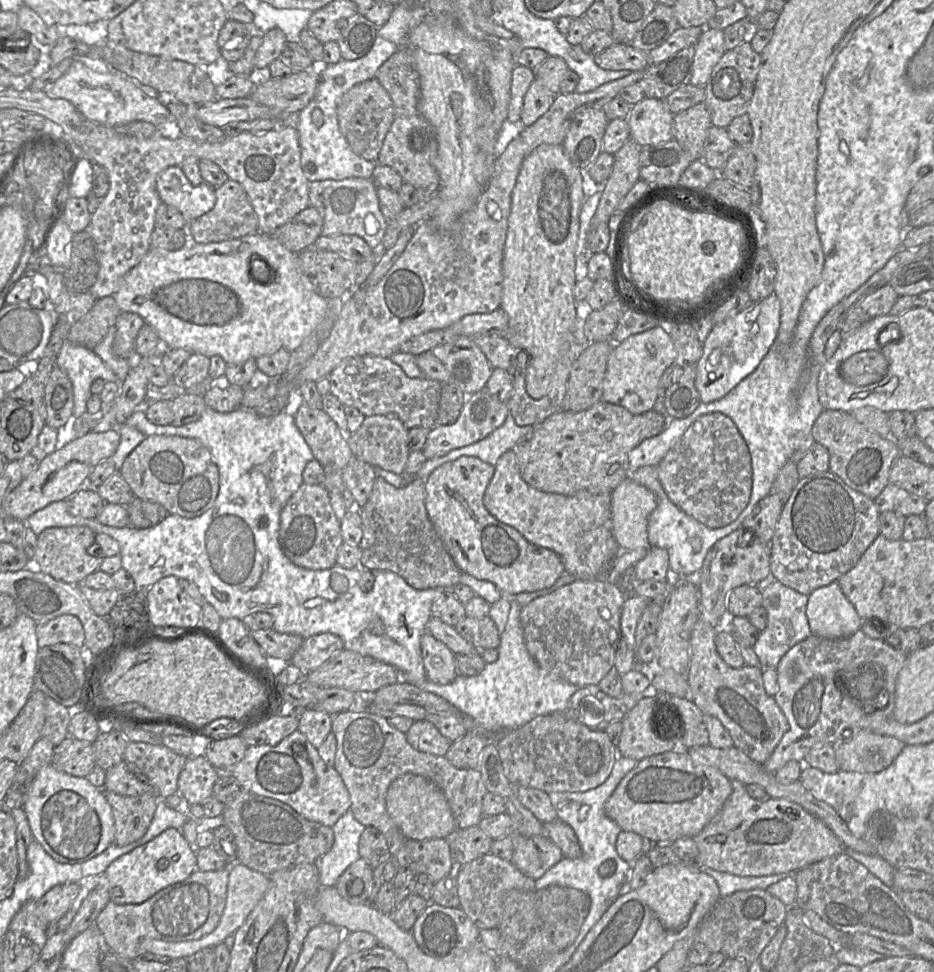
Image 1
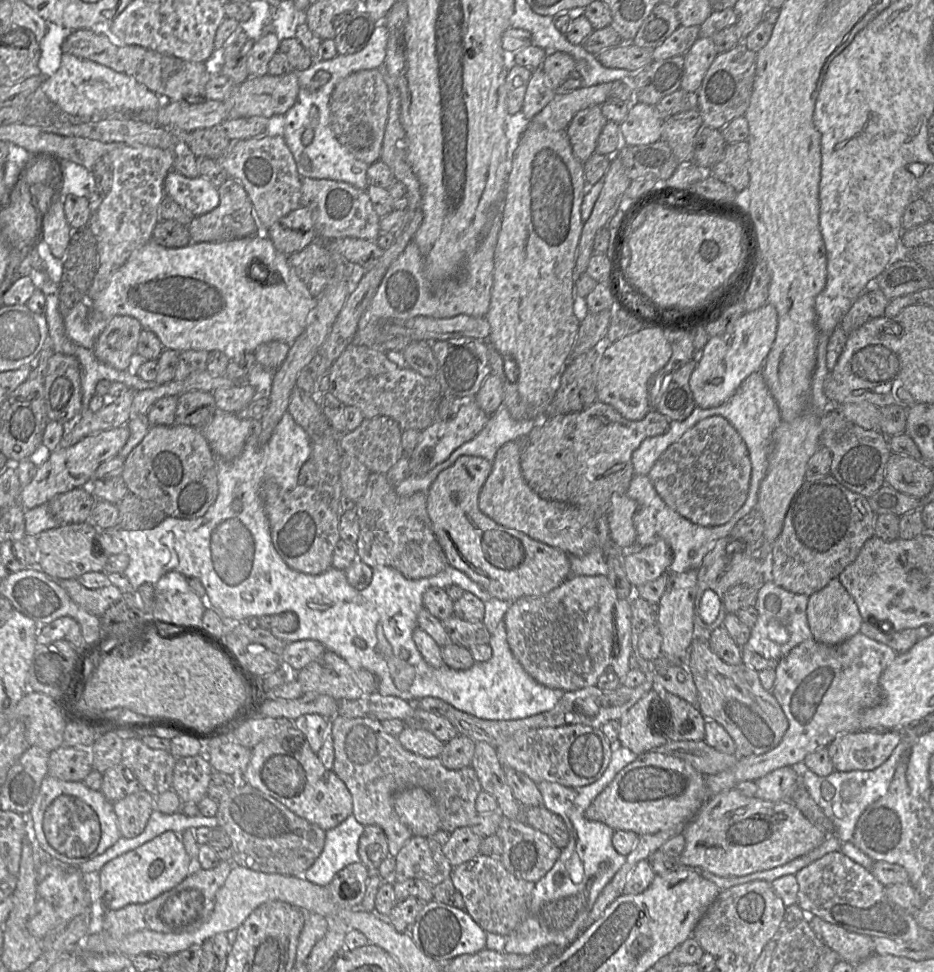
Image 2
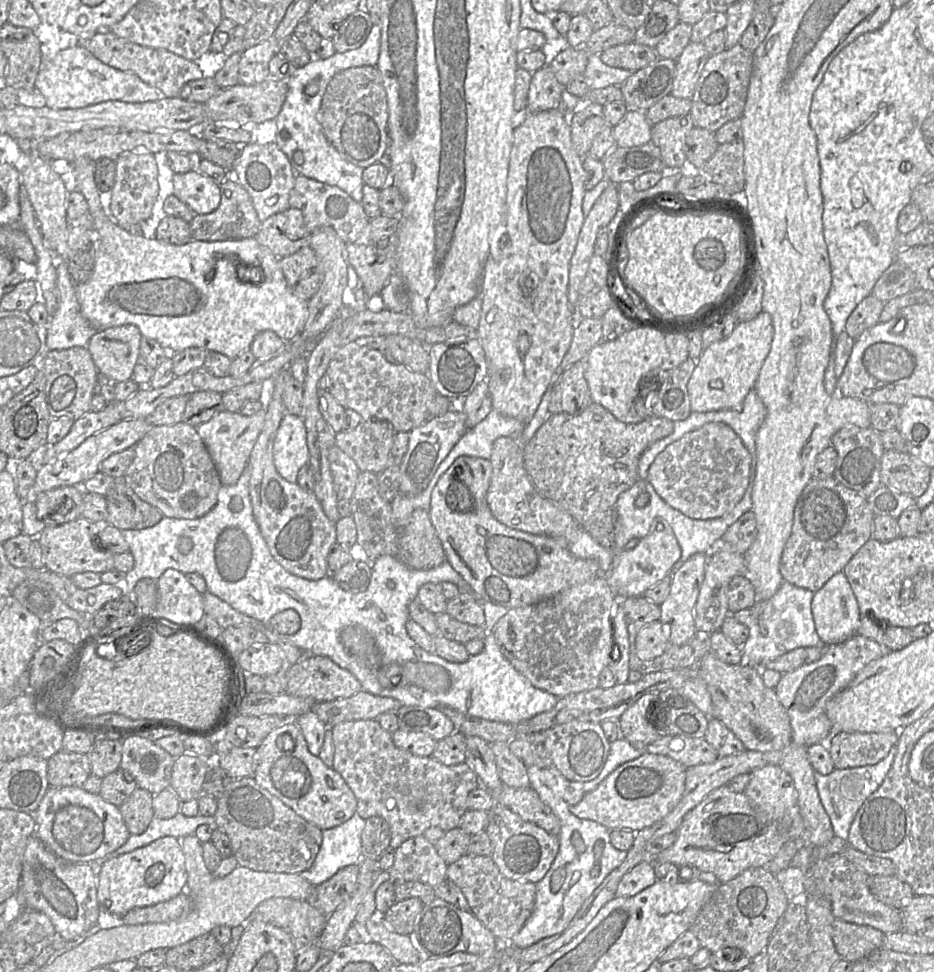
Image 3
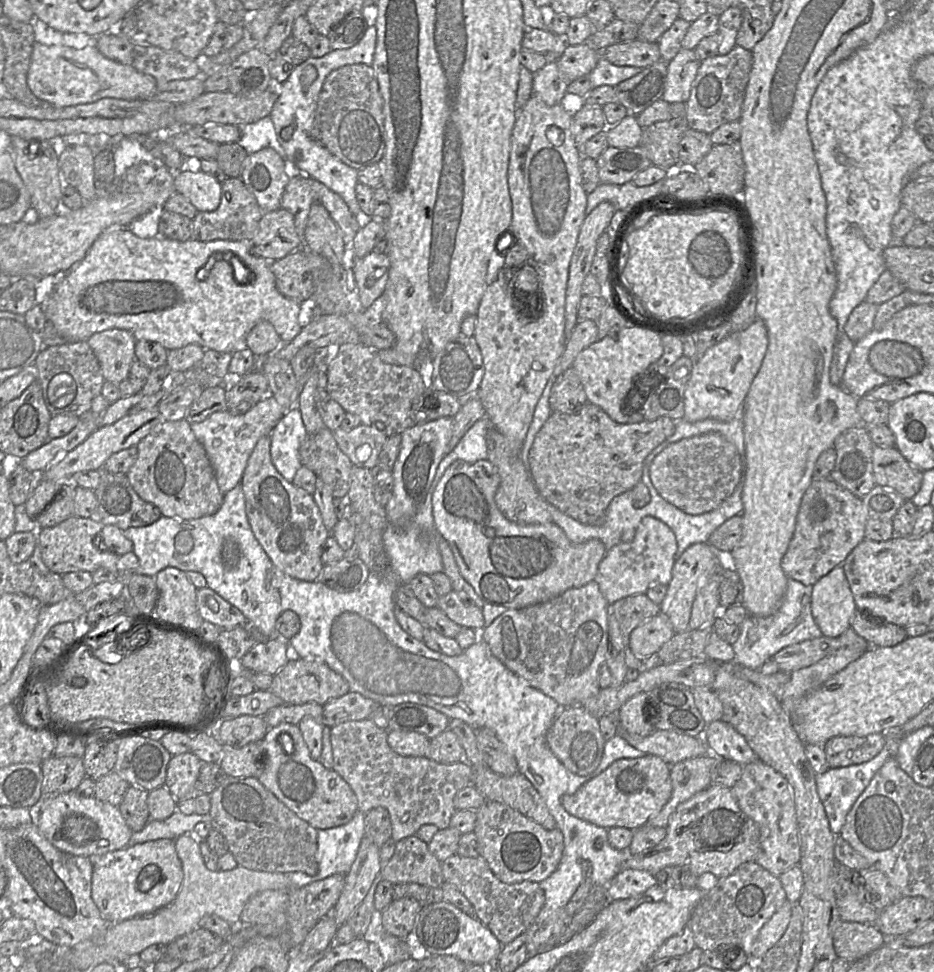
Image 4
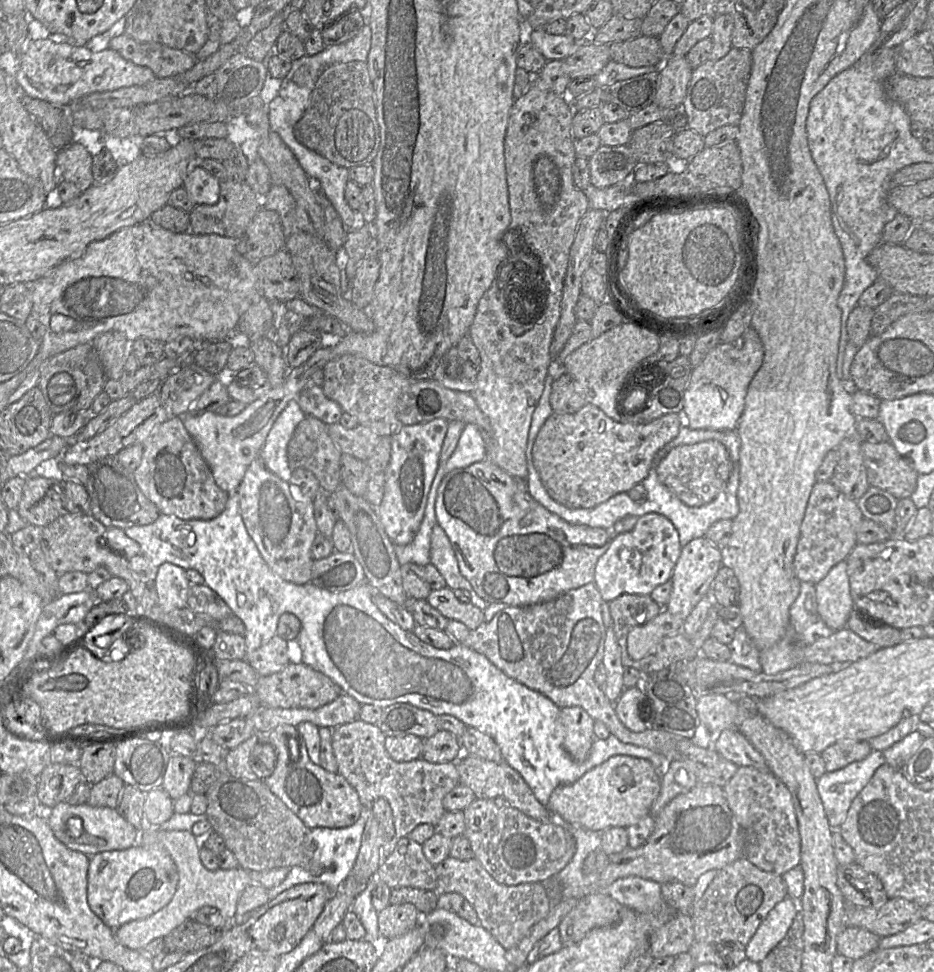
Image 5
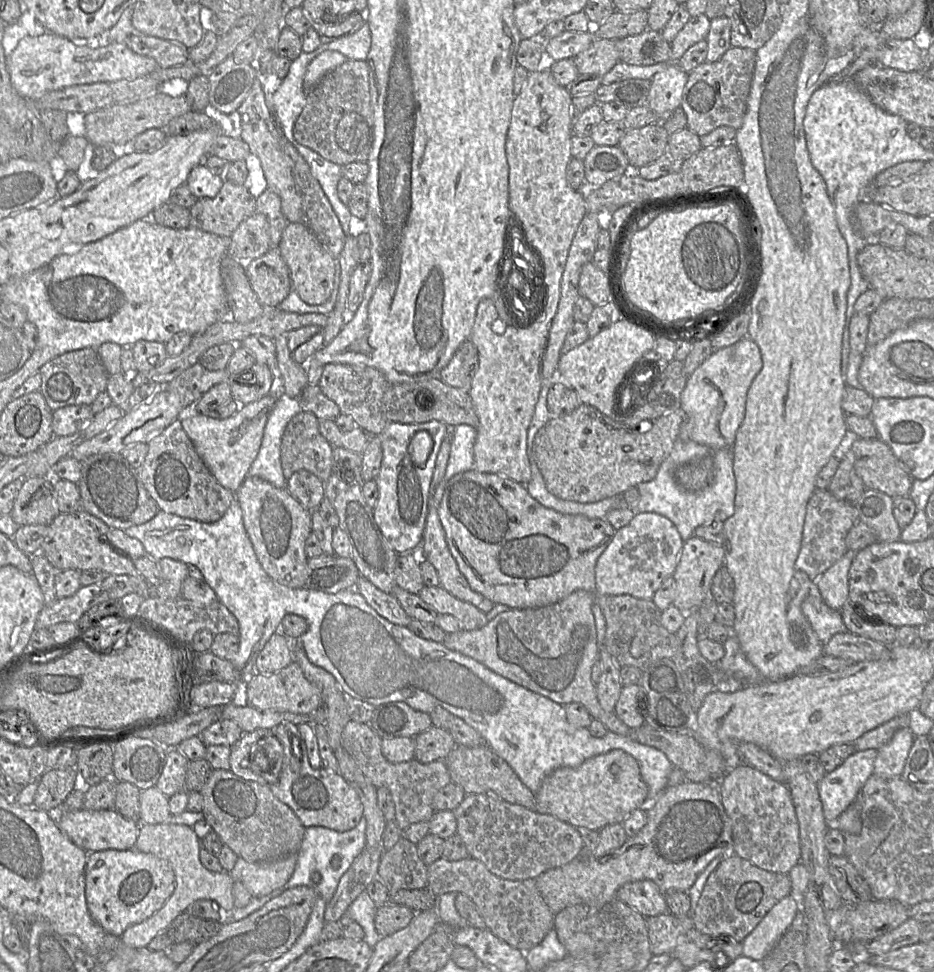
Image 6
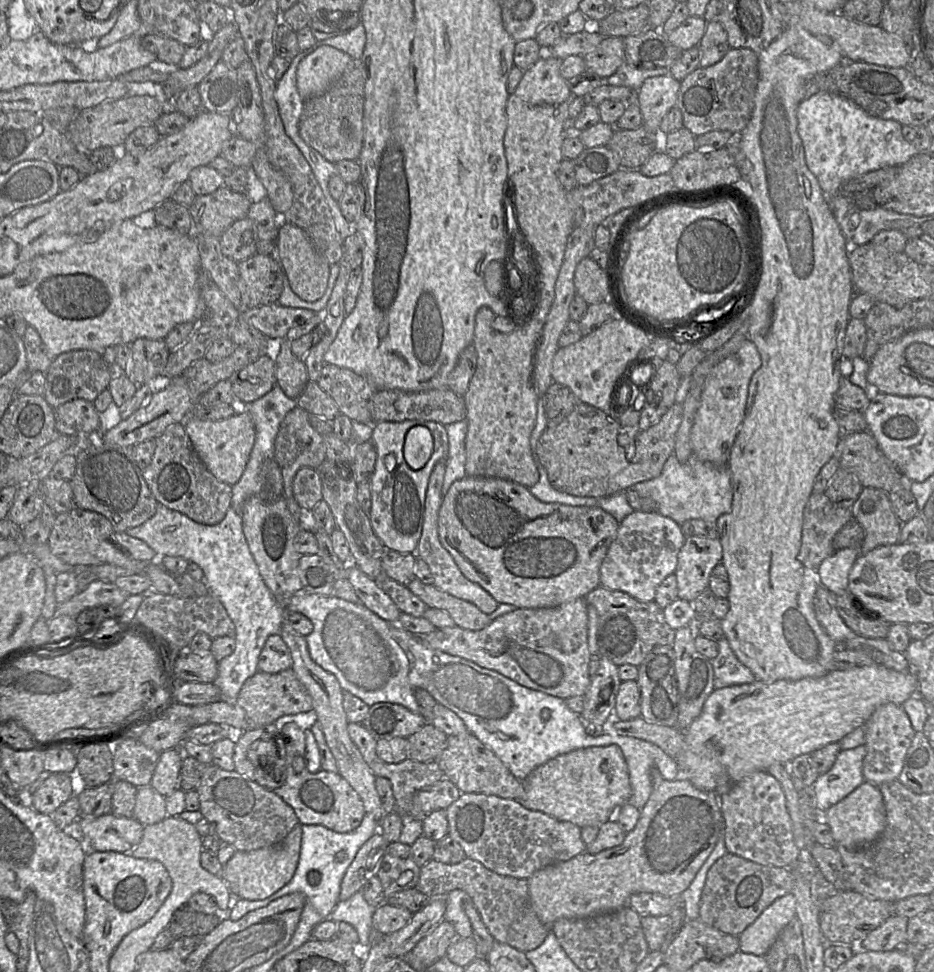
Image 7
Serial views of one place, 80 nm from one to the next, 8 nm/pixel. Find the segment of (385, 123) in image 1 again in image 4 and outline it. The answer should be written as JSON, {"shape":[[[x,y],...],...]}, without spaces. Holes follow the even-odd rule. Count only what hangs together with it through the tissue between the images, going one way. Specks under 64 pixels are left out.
{"shape":[[[345,65],[326,77],[309,136],[340,161],[357,170],[382,159],[385,151],[383,100],[371,65]]]}

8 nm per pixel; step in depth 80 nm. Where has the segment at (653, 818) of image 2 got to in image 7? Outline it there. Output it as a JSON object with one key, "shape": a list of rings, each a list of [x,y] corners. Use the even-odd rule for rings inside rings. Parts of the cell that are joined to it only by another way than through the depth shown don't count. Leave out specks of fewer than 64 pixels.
{"shape":[[[615,745],[588,747],[559,755],[535,768],[523,781],[524,793],[517,800],[525,808],[539,811],[557,820],[567,821],[580,829],[601,826],[611,820],[616,810],[629,803],[632,795],[628,766],[622,750]]]}

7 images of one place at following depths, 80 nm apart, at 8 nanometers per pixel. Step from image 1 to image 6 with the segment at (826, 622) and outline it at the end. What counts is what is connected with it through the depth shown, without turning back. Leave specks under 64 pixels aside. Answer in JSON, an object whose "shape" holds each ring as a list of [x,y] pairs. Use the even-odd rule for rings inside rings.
{"shape":[[[847,551],[817,580],[820,594],[828,607],[841,612],[849,600],[849,570],[857,551]]]}

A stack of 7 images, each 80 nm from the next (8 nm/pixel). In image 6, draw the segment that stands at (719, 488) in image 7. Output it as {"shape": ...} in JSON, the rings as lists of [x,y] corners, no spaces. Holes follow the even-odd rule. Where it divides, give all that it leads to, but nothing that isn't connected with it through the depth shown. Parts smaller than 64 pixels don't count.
{"shape":[[[732,447],[714,450],[712,458],[713,478],[711,482],[704,489],[695,492],[682,488],[675,480],[674,472],[679,466],[702,458],[692,457],[682,462],[666,461],[665,459],[653,480],[636,486],[640,499],[635,506],[634,513],[654,512],[667,517],[676,526],[684,542],[694,535],[698,526],[719,521],[724,522],[730,518],[735,512],[736,496]]]}

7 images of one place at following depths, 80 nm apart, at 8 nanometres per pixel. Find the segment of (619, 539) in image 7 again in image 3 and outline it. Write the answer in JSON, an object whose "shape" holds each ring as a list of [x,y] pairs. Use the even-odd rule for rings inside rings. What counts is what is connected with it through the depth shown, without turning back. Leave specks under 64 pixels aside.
{"shape":[[[657,518],[650,527],[650,534],[640,539],[635,548],[622,550],[617,553],[613,558],[608,573],[601,575],[606,577],[610,588],[618,600],[638,597],[667,576],[671,576],[673,566],[680,556],[681,548],[672,528],[664,519]]]}

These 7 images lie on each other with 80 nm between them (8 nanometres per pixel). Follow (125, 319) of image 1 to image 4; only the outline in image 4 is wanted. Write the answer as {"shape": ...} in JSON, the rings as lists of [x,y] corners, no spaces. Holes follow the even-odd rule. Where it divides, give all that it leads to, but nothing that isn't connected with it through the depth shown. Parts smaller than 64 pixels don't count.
{"shape":[[[108,329],[93,334],[87,342],[97,357],[106,381],[118,385],[130,377],[137,342],[130,331]]]}

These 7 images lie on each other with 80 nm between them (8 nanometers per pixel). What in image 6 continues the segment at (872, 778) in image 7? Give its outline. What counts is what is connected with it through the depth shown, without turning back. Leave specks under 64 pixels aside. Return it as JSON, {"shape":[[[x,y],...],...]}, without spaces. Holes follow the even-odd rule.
{"shape":[[[909,727],[897,730],[890,741],[878,749],[873,774],[882,778],[900,777],[914,738]]]}

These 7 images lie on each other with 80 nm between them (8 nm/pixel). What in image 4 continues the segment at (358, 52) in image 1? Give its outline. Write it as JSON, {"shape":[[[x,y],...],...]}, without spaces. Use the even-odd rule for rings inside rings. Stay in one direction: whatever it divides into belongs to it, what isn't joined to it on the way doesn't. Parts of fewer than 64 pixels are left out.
{"shape":[[[362,10],[349,13],[328,34],[331,49],[348,49],[355,46],[368,27]]]}

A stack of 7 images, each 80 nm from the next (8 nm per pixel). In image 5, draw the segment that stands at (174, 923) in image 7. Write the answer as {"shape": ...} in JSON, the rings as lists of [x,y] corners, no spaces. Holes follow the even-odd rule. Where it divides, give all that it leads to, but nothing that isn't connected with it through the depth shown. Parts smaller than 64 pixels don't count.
{"shape":[[[189,918],[164,936],[164,950],[195,952],[213,945],[222,932],[222,929],[216,929]]]}

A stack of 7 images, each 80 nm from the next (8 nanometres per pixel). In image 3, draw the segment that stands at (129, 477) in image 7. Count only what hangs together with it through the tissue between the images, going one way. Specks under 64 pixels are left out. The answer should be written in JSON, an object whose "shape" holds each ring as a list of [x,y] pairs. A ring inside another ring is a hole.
{"shape":[[[115,479],[114,486],[105,495],[107,524],[119,530],[141,530],[156,525],[163,518],[154,506],[143,501],[123,479]]]}

